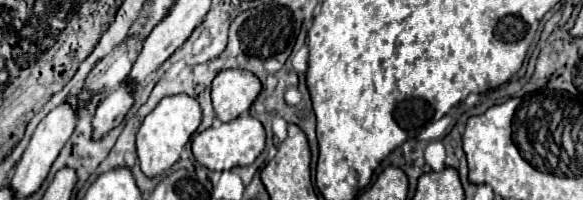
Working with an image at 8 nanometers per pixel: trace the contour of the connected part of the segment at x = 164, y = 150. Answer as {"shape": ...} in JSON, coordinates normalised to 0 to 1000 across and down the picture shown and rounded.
{"shape":[[[300,470],[280,490],[259,570],[249,580],[238,660],[235,660],[235,780],[242,850],[252,880],[269,880],[290,850],[310,780],[317,720],[324,710],[328,670],[345,620],[345,530],[334,490],[321,470]]]}

